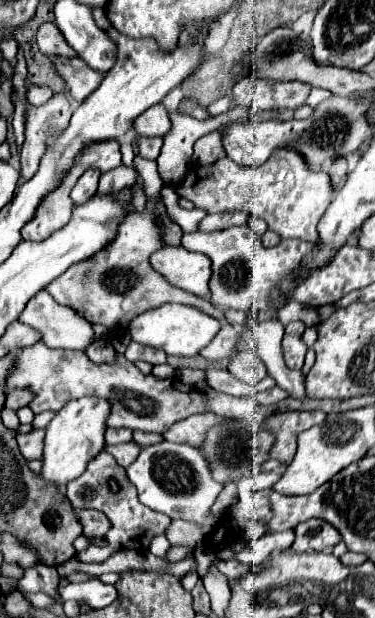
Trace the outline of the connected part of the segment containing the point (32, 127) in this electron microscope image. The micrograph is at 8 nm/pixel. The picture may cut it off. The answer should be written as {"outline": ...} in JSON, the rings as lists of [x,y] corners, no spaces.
{"outline":[[[65,92],[53,94],[51,100],[39,108],[29,106],[25,142],[21,148],[21,178],[31,180],[39,170],[41,156],[45,154],[45,140],[57,132],[63,132],[73,116],[71,98]]]}

